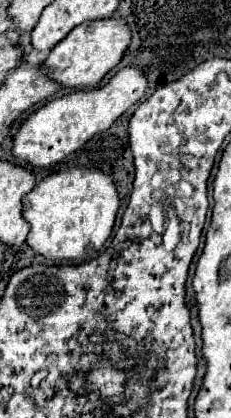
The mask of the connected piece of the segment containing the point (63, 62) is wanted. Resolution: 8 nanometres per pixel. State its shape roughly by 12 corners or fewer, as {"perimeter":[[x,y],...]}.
{"perimeter":[[119,17],[77,25],[41,71],[71,89],[97,87],[131,29]]}

